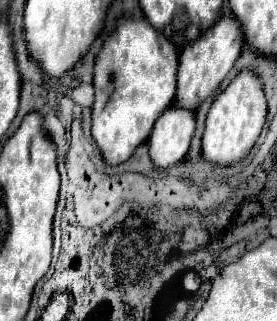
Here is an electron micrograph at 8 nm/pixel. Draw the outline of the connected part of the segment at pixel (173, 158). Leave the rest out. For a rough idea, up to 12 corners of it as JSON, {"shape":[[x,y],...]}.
{"shape":[[170,106],[148,138],[150,160],[170,168],[186,158],[194,112]]}

